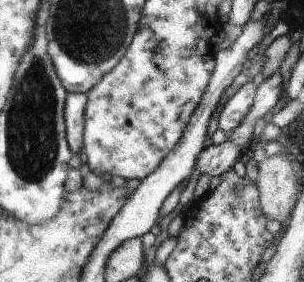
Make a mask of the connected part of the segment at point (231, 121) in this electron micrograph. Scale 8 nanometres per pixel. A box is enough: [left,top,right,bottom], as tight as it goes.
[218,80,257,137]

